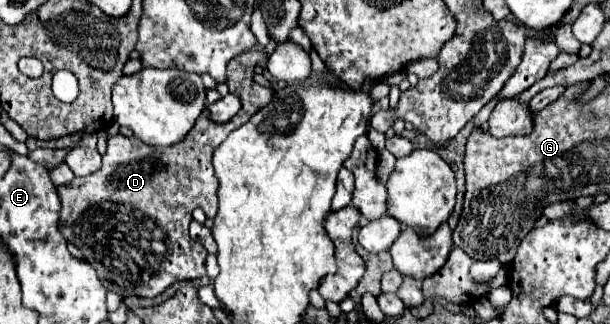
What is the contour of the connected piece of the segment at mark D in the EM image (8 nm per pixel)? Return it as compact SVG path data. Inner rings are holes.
M254 48L230 60L226 84L238 94L242 108L226 124L214 124L207 109L198 117L190 134L178 146L146 146L138 138L122 134L108 138L108 152L102 168L86 178L74 178L66 186L58 186L62 200L60 232L82 250L106 290L126 296L154 298L180 280L194 280L206 274L206 248L188 236L194 208L204 208L213 219L218 210L218 178L212 166L212 154L224 138L240 128L248 118L266 107L274 91L252 80L258 60L268 56ZM246 94L246 98L244 98Z

